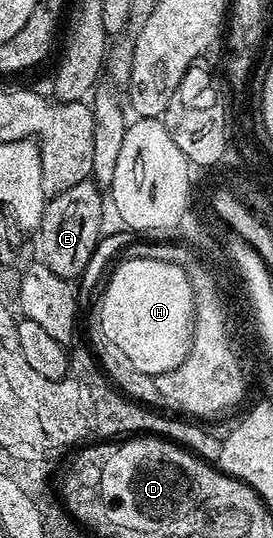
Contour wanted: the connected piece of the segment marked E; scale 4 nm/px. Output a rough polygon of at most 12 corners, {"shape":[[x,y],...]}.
{"shape":[[100,184],[52,195],[37,232],[41,262],[78,280],[103,231]]}

